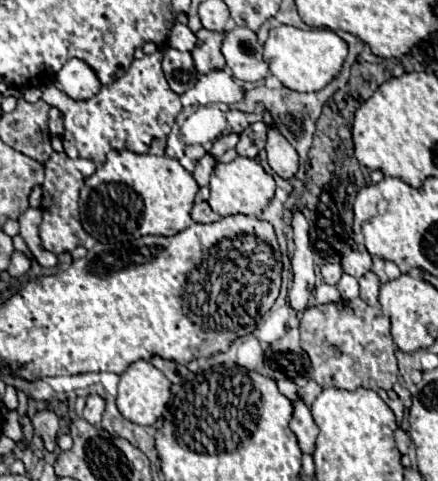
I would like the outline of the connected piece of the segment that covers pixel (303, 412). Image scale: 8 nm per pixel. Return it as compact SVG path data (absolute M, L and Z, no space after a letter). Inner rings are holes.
M297 400L293 404L293 420L291 420L289 428L295 432L301 452L313 454L315 452L315 438L319 434L319 428L313 422L311 410L303 404L303 400Z

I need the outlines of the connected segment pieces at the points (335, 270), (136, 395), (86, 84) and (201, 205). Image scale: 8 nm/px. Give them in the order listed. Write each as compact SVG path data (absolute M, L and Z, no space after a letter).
M325 264L321 268L321 274L323 274L323 280L327 284L337 284L341 274L343 274L343 268L341 268L341 264Z
M137 360L133 362L119 380L119 394L117 394L117 408L119 412L141 426L151 426L157 422L157 418L163 414L167 402L171 398L171 382L159 372L151 362L147 360Z
M71 58L59 70L55 86L59 90L63 90L69 98L75 98L75 100L93 98L101 90L101 84L99 84L95 72L85 62L81 62L77 58Z
M197 202L197 204L193 206L193 210L191 210L191 218L193 218L195 222L209 224L209 222L217 222L221 216L215 214L207 202Z

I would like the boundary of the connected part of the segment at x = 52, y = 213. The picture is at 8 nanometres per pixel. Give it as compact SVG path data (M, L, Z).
M55 152L45 164L45 182L43 182L43 202L41 202L41 212L43 212L43 222L39 226L43 248L51 250L53 254L61 252L73 252L77 246L83 244L87 232L81 226L79 220L79 190L85 182L95 172L95 162L91 160L71 160L65 152Z

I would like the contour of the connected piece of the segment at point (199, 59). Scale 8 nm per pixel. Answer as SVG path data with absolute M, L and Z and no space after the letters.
M201 28L197 32L197 46L191 54L199 74L209 74L213 70L225 68L221 44L223 44L223 32L213 32L207 28Z

